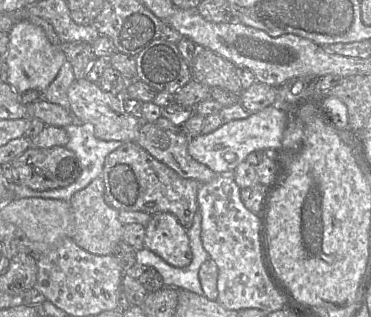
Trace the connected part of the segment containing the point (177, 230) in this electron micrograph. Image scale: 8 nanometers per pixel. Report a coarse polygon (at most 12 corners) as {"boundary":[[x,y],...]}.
{"boundary":[[151,215],[145,247],[176,268],[192,261],[187,229]]}

